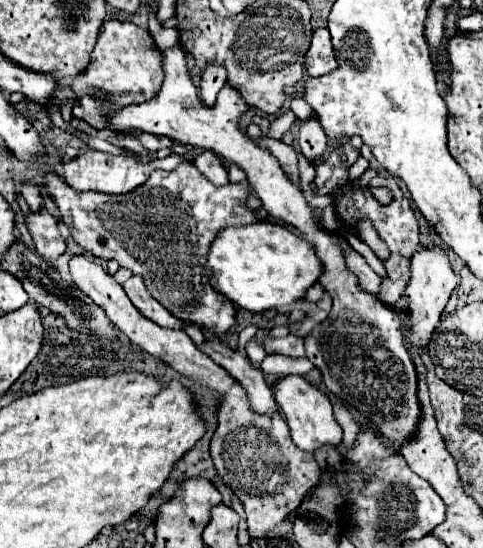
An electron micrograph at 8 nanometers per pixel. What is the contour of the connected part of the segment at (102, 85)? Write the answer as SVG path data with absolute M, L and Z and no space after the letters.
M106 20L92 50L88 68L74 78L72 90L80 96L94 96L108 100L114 110L130 104L142 104L156 96L164 76L160 70L160 50L156 48L148 30L138 28L130 20Z

